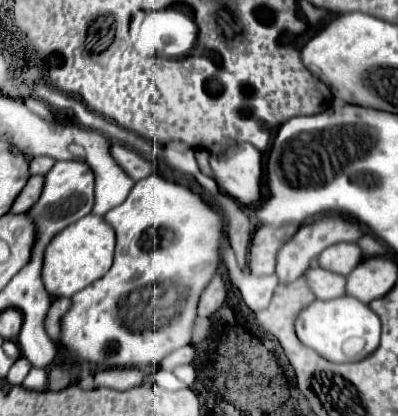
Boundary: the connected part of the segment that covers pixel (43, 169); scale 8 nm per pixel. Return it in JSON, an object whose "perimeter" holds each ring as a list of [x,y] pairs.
{"perimeter":[[[47,156],[33,158],[31,160],[31,174],[47,174],[53,164],[55,164],[55,160],[53,158],[47,158]]]}

